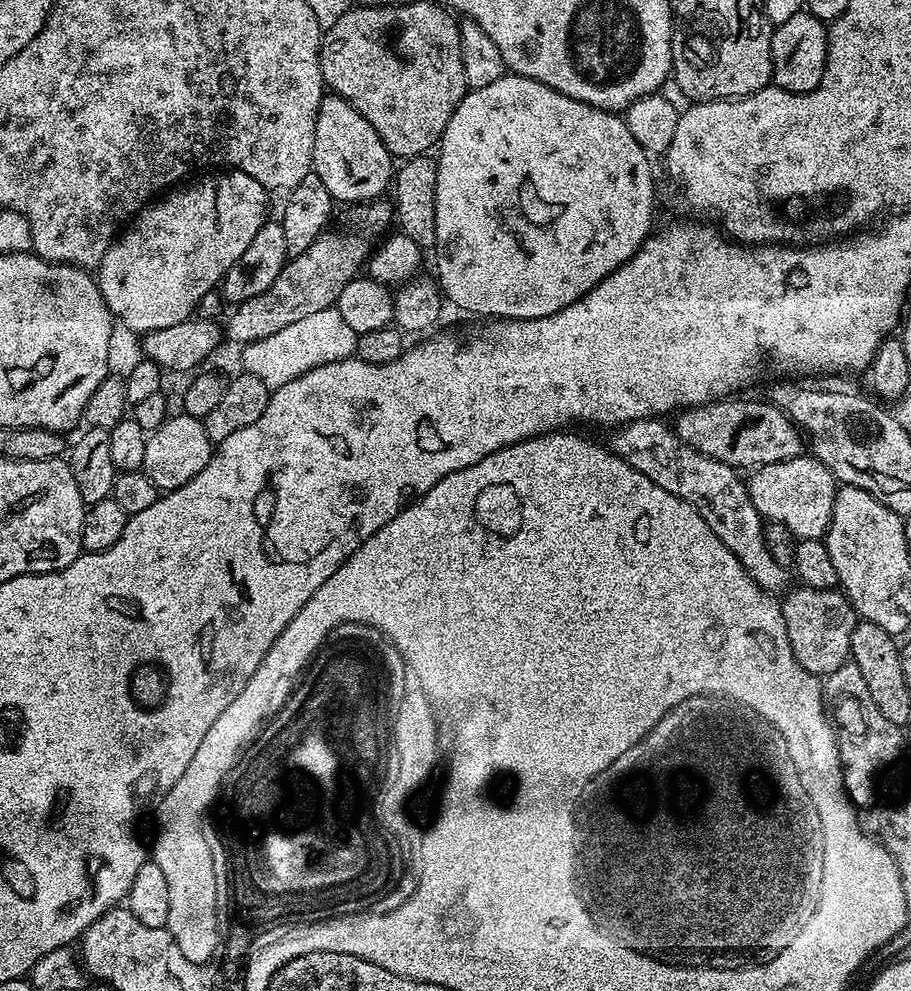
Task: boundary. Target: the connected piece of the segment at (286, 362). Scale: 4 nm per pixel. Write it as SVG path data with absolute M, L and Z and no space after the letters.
M335 306L326 310L317 310L307 318L293 322L290 326L282 326L278 334L270 334L270 338L262 338L253 344L243 345L240 360L243 371L254 374L254 378L262 378L269 390L286 386L294 378L322 366L324 361L338 362L342 358L356 355L357 332L342 319L342 314Z

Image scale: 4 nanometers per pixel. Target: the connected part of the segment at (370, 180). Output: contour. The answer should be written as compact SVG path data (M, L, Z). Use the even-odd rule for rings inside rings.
M326 94L318 106L318 118L314 126L312 172L322 178L322 186L330 190L333 201L345 200L345 205L351 206L383 197L387 188L389 191L394 180L394 157L374 130L374 126L370 126L370 122L366 122L366 118L362 118L362 114L358 114L358 110L350 106L350 102L346 102L343 96Z

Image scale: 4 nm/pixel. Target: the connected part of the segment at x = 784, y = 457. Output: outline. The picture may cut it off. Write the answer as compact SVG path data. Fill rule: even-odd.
M744 398L711 400L708 404L699 404L697 408L683 409L675 417L674 431L682 442L706 454L706 458L726 462L737 470L755 470L805 455L806 437L782 409L764 398L740 399Z

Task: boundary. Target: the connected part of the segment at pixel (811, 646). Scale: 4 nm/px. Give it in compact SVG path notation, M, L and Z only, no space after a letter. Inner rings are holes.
M794 588L787 593L788 597L783 597L780 605L794 658L812 676L826 678L843 664L849 663L850 638L858 623L856 611L843 591L836 588Z

